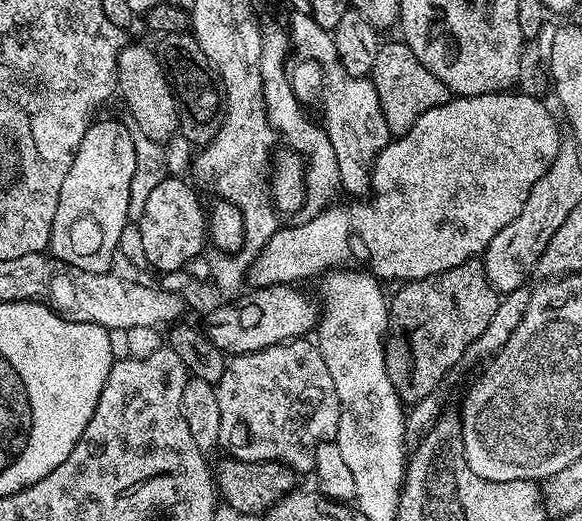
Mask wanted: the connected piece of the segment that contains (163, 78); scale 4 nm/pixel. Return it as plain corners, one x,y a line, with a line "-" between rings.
125,45
118,56
116,65
116,84
118,94
124,97
132,118
143,137
152,142
164,144
177,133
178,103
172,93
172,85
168,83
166,72
160,63
160,55
148,46

